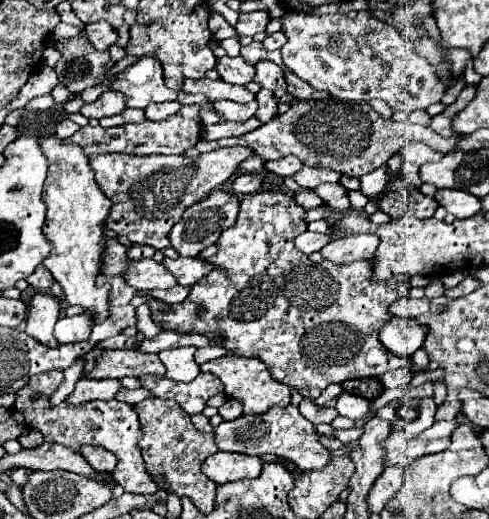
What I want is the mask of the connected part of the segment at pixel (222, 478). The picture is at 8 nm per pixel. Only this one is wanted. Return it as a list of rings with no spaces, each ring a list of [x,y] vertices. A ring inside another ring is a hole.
[[[216,452],[204,460],[202,472],[216,484],[228,484],[244,478],[252,480],[260,476],[262,460],[236,452]]]

